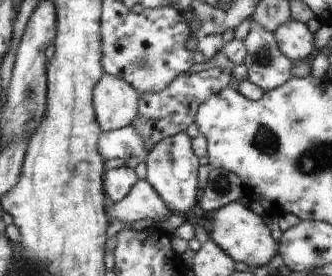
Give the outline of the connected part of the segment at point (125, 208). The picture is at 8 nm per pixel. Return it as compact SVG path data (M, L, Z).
M137 180L121 201L107 203L106 212L110 223L115 220L129 223L153 219L154 228L161 230L160 223L169 217L171 211L147 180Z

